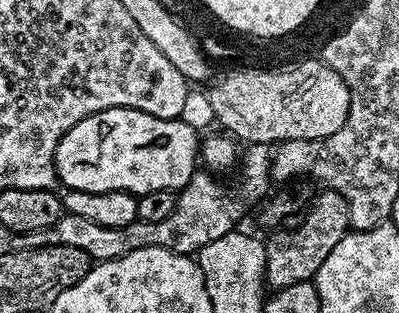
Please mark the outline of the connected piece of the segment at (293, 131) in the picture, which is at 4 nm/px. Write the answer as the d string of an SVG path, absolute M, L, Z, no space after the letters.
M316 57L309 58L305 66L285 74L253 74L246 73L242 68L235 68L222 82L216 82L208 87L209 106L213 109L218 124L222 126L218 127L241 144L254 142L272 147L283 142L317 142L343 128L343 120L347 120L351 104L349 86L343 76L339 76L339 72Z

